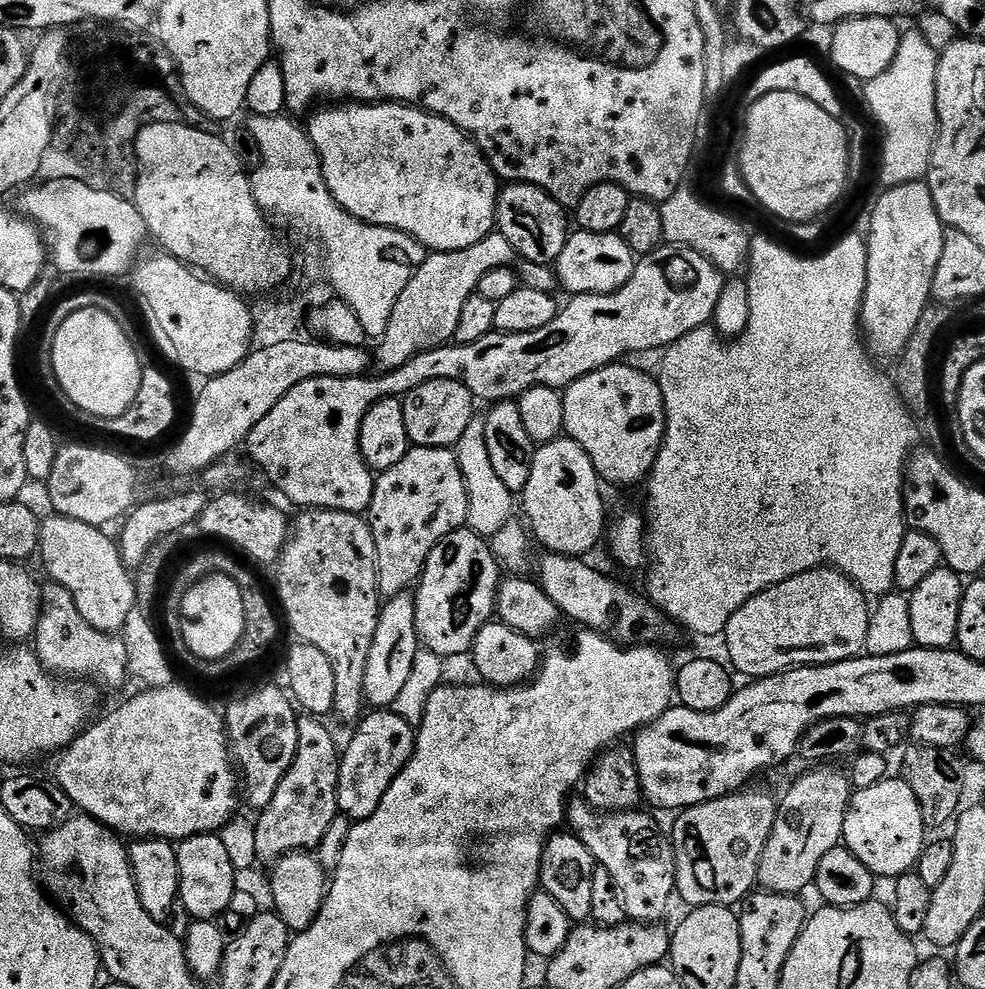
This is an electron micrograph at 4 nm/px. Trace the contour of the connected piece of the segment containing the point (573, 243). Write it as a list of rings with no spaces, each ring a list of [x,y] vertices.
[[[576,230],[569,235],[566,246],[562,246],[562,254],[557,258],[554,271],[561,289],[565,288],[568,294],[581,296],[582,294],[610,294],[626,282],[630,282],[630,274],[634,274],[637,257],[626,246],[626,242],[616,232],[586,232]]]

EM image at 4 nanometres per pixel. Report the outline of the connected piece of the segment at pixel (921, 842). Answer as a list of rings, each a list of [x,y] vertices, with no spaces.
[[[885,778],[874,786],[855,789],[852,799],[848,801],[848,808],[844,811],[843,847],[853,852],[858,862],[862,862],[862,866],[869,868],[878,878],[895,878],[904,872],[913,871],[926,843],[924,815],[918,806],[918,798],[914,798],[914,790],[910,790],[904,779],[892,779]]]

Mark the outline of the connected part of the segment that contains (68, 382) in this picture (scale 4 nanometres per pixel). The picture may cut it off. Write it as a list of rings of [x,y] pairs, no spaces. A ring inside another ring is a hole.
[[[89,306],[70,314],[58,329],[53,344],[54,374],[71,402],[94,416],[97,421],[107,422],[118,418],[138,394],[138,386],[142,382],[142,363],[140,364],[140,356],[132,343],[133,337],[124,334],[114,318]]]

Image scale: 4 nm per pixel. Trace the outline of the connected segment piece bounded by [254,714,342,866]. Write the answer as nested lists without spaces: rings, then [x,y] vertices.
[[[311,714],[301,715],[298,719],[298,750],[286,778],[278,782],[270,806],[266,806],[255,817],[255,841],[257,854],[268,866],[276,864],[289,853],[303,853],[305,850],[319,849],[330,822],[341,815],[338,806],[338,774],[340,773],[341,745],[336,745],[330,729],[323,719]]]

